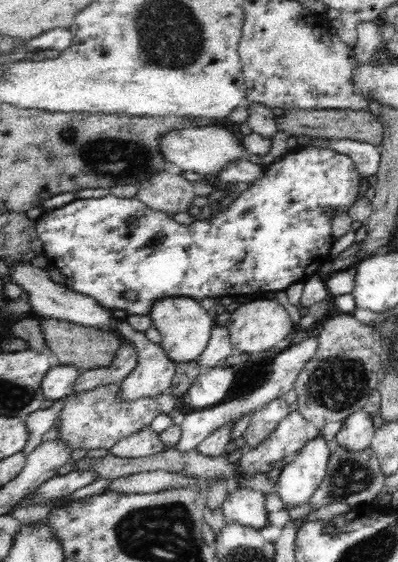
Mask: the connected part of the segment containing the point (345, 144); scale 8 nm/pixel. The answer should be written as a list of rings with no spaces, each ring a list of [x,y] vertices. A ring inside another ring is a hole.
[[[315,139],[310,146],[326,148],[347,155],[357,167],[359,174],[365,179],[373,176],[380,165],[381,149],[375,144],[357,140]]]

